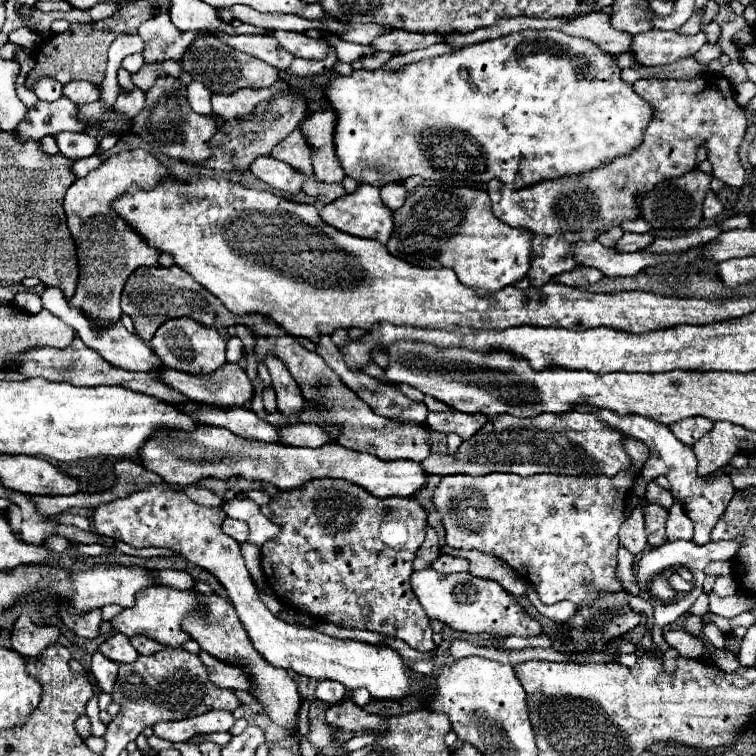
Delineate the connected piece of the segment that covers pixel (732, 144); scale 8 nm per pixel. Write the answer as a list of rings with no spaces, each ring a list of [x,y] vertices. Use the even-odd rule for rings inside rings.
[[[701,74],[691,80],[647,78],[637,80],[633,90],[651,104],[653,120],[649,122],[641,146],[629,152],[629,156],[617,156],[611,164],[581,172],[581,176],[563,176],[557,180],[543,180],[521,190],[493,190],[489,182],[487,192],[493,202],[493,214],[513,226],[533,234],[531,240],[531,268],[527,278],[533,288],[541,288],[553,276],[581,268],[573,260],[573,244],[585,240],[597,240],[599,234],[613,226],[621,226],[625,220],[641,216],[637,196],[645,196],[663,180],[683,176],[695,168],[695,154],[699,146],[707,148],[707,158],[713,166],[713,178],[727,186],[741,188],[745,180],[745,168],[739,162],[737,148],[743,142],[747,130],[747,118],[743,108],[735,102],[733,86],[725,76]]]

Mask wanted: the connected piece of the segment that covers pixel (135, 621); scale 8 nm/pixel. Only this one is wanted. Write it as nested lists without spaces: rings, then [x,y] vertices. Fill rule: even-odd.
[[[149,586],[137,592],[137,602],[133,604],[133,608],[123,608],[117,616],[111,618],[111,626],[125,636],[145,634],[165,646],[177,648],[189,640],[189,634],[181,630],[181,620],[191,610],[197,610],[197,596],[193,590],[177,590],[169,586]]]

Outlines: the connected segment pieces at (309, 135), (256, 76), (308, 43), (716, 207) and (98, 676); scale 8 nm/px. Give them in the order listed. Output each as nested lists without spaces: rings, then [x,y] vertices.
[[[329,110],[311,112],[301,124],[301,132],[305,132],[305,140],[313,144],[313,172],[321,182],[341,182],[345,172],[335,156],[333,146],[333,130],[335,130],[335,114]]]
[[[199,36],[193,46],[185,52],[181,66],[193,74],[193,80],[205,84],[211,92],[235,92],[241,88],[269,88],[279,80],[277,68],[265,64],[259,58],[253,58],[245,52],[237,52],[225,46],[217,36]]]
[[[269,30],[271,36],[297,58],[313,58],[313,60],[323,60],[327,56],[327,44],[325,40],[313,40],[307,38],[305,34],[299,32],[285,32],[285,30]]]
[[[709,190],[707,196],[705,196],[705,202],[703,202],[703,216],[705,216],[707,220],[713,220],[713,218],[721,216],[721,212],[723,212],[723,204],[717,200],[715,192]]]
[[[101,652],[93,654],[91,674],[93,674],[95,682],[99,684],[99,688],[103,692],[113,692],[113,684],[115,684],[115,678],[117,678],[117,668],[119,668],[119,664],[107,660]]]

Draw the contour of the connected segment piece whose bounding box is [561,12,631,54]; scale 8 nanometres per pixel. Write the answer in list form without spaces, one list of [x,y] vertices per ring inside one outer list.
[[[589,12],[589,14],[577,16],[575,20],[565,22],[561,26],[561,32],[569,36],[585,38],[609,54],[629,52],[631,48],[631,34],[615,30],[611,26],[609,14],[603,14],[603,12]]]

